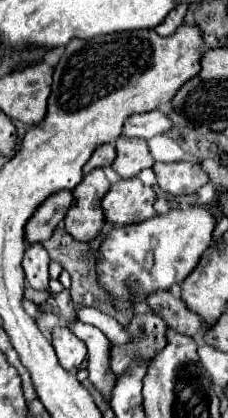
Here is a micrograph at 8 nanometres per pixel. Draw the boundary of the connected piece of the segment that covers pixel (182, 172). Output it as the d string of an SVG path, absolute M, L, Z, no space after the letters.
M157 162L153 166L153 172L157 176L157 186L173 196L193 194L209 180L201 164L191 164L191 162L171 162L171 164Z

